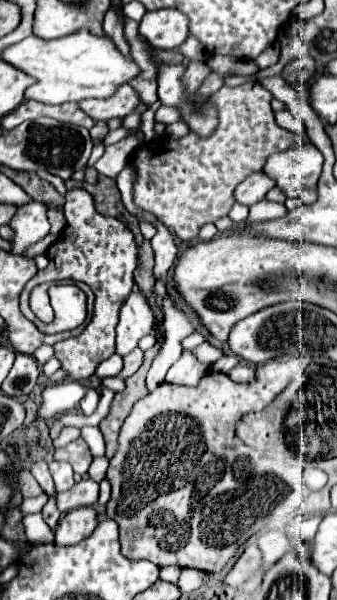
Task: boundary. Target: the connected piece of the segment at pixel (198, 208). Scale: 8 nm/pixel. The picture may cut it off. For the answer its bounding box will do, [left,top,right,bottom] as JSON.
[127,80,309,240]

